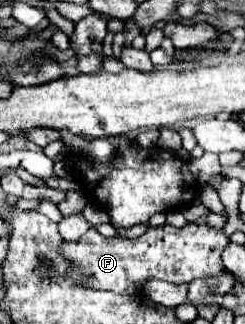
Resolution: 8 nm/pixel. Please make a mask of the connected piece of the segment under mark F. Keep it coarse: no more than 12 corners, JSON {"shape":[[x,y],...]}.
{"shape":[[189,222],[137,240],[89,230],[63,252],[87,286],[133,296],[149,278],[219,274],[229,238]]}

